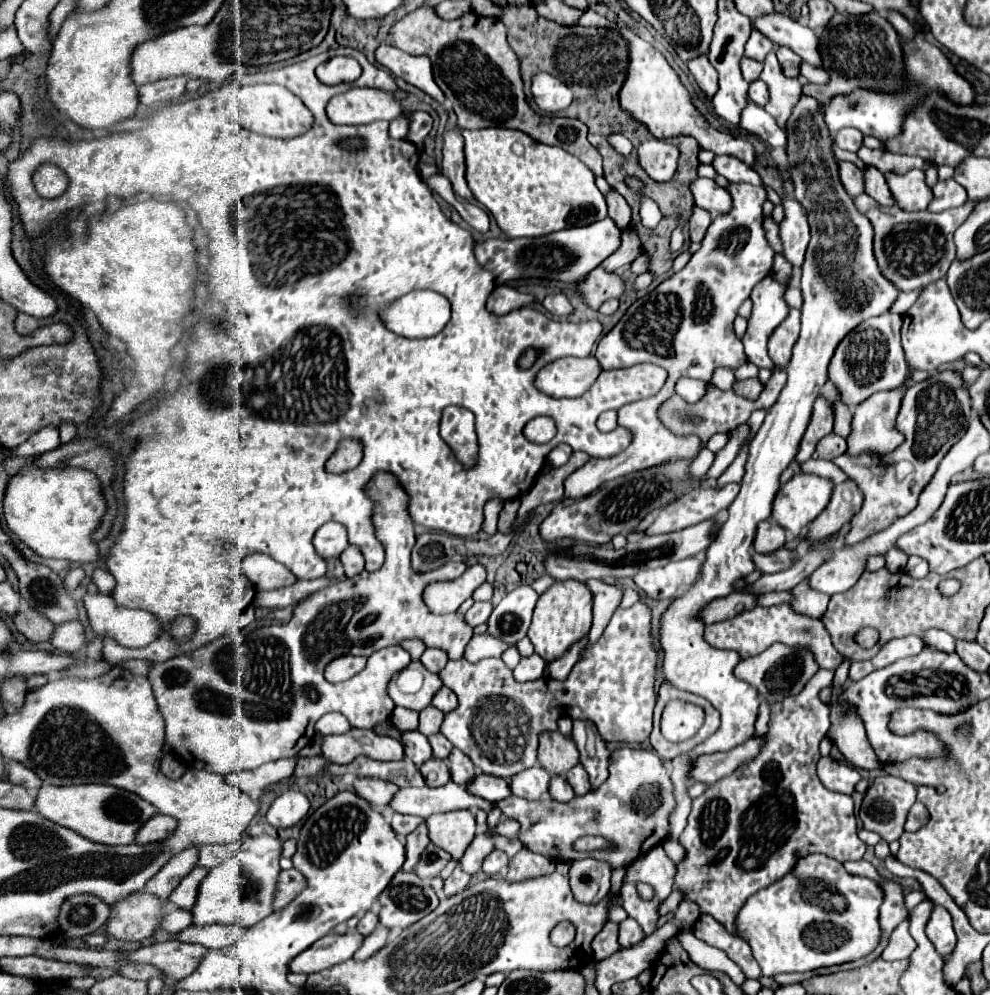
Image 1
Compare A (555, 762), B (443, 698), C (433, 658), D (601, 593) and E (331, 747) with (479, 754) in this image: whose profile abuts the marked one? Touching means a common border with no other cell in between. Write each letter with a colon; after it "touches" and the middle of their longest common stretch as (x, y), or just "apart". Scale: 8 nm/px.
A: touches (538, 742)
B: touches (455, 696)
C: touches (443, 667)
D: touches (601, 633)
E: apart

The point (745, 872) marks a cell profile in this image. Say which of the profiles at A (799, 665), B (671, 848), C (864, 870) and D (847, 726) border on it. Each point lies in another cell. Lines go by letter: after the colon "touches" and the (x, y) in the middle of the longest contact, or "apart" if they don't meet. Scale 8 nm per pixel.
A: touches (800, 692)
B: touches (685, 851)
C: touches (852, 860)
D: touches (829, 720)

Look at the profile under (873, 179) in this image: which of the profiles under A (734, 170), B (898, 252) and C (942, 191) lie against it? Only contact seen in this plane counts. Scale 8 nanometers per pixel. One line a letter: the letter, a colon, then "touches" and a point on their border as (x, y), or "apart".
A: apart
B: touches (877, 201)
C: apart

